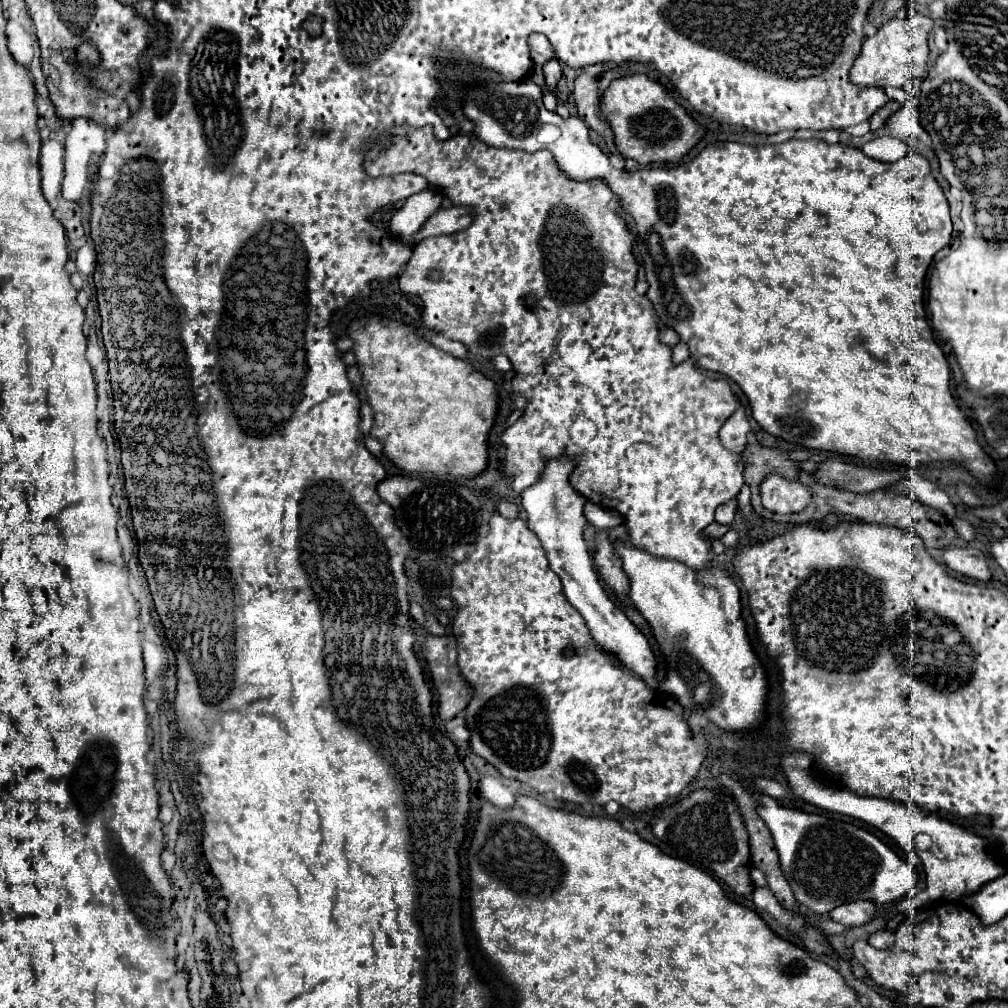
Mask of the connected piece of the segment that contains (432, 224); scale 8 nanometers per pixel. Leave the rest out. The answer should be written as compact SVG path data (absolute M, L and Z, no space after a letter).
M448 206L440 208L428 218L428 226L424 224L418 232L420 240L428 236L440 236L440 234L454 234L460 230L466 230L472 224L474 212L468 206Z

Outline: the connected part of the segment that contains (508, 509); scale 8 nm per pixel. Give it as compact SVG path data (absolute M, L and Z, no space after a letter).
M502 500L502 502L498 504L498 512L500 512L500 516L504 516L504 518L508 518L508 520L518 518L518 514L520 514L518 506L512 504L512 502L508 502L508 500Z

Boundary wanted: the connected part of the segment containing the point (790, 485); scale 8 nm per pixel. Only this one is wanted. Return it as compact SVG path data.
M768 474L760 490L762 490L764 508L776 514L800 512L812 500L810 488L802 486L798 480L786 480L778 474Z

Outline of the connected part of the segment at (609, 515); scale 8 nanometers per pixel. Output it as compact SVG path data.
M586 502L584 514L586 514L588 522L590 522L592 526L596 526L596 530L612 530L614 526L620 524L620 518L622 518L616 510L602 508L602 506L592 504L592 502Z

